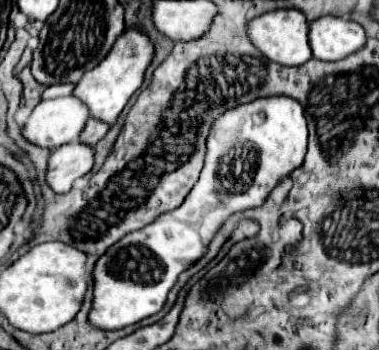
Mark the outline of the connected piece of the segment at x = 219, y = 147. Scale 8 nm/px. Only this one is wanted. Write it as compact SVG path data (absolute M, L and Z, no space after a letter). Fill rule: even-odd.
M291 97L255 99L253 103L223 113L215 121L207 137L207 157L199 181L189 191L189 195L179 205L179 209L167 211L147 227L125 235L121 241L111 245L107 253L97 261L93 271L95 277L93 309L89 313L91 325L99 329L121 329L159 313L167 301L171 287L177 283L177 277L187 267L191 267L201 255L207 253L211 239L223 227L223 223L233 213L241 213L263 205L269 193L277 187L277 183L303 165L305 151L307 151L307 123L305 123L303 107Z

